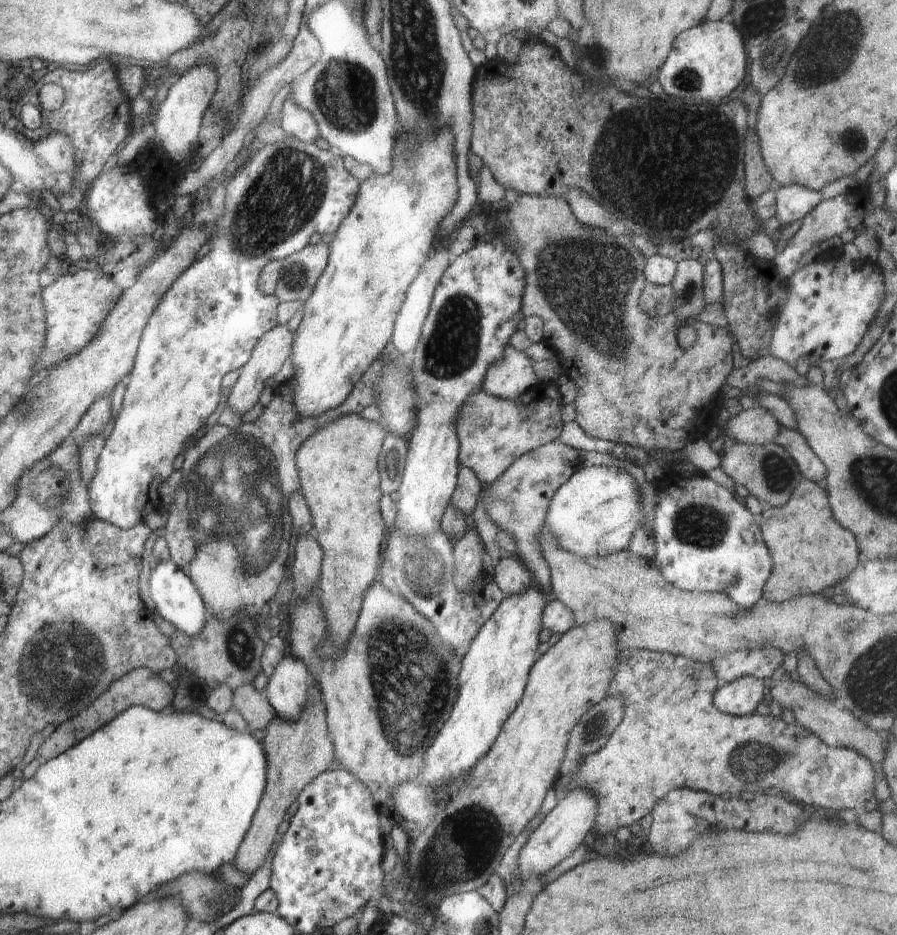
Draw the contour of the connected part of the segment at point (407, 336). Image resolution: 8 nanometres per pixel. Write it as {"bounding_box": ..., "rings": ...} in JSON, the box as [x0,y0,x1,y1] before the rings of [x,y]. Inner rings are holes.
{"bounding_box":[391,248,453,358],"rings":[[[438,248],[435,252],[436,254],[422,266],[422,270],[420,270],[418,276],[408,287],[401,309],[398,311],[396,320],[394,321],[391,342],[394,344],[394,348],[396,348],[398,354],[405,358],[409,357],[418,344],[423,320],[428,314],[433,292],[438,286],[441,276],[445,273],[448,266],[450,266],[450,262],[453,259],[452,254],[448,249],[444,250],[443,248]]]}

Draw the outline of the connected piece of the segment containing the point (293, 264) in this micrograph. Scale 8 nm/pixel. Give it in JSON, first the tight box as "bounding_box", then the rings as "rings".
{"bounding_box":[275,241,329,302],"rings":[[[320,241],[308,243],[301,251],[282,260],[275,295],[280,302],[306,300],[314,290],[329,259],[329,246]]]}

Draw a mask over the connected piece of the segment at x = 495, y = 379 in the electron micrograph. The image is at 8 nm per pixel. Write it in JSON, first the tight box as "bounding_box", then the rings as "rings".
{"bounding_box":[481,345,538,399],"rings":[[[506,345],[503,358],[486,373],[481,390],[501,399],[517,399],[538,384],[531,358],[520,349]]]}

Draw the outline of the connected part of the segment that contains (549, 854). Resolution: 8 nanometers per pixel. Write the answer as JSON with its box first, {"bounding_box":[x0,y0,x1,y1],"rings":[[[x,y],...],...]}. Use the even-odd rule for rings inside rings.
{"bounding_box":[519,787,598,879],"rings":[[[574,787],[558,795],[554,809],[541,820],[541,824],[532,831],[520,850],[519,878],[526,879],[528,875],[544,875],[554,866],[558,866],[562,860],[566,860],[584,842],[588,830],[594,827],[598,810],[596,796],[586,789]]]}

